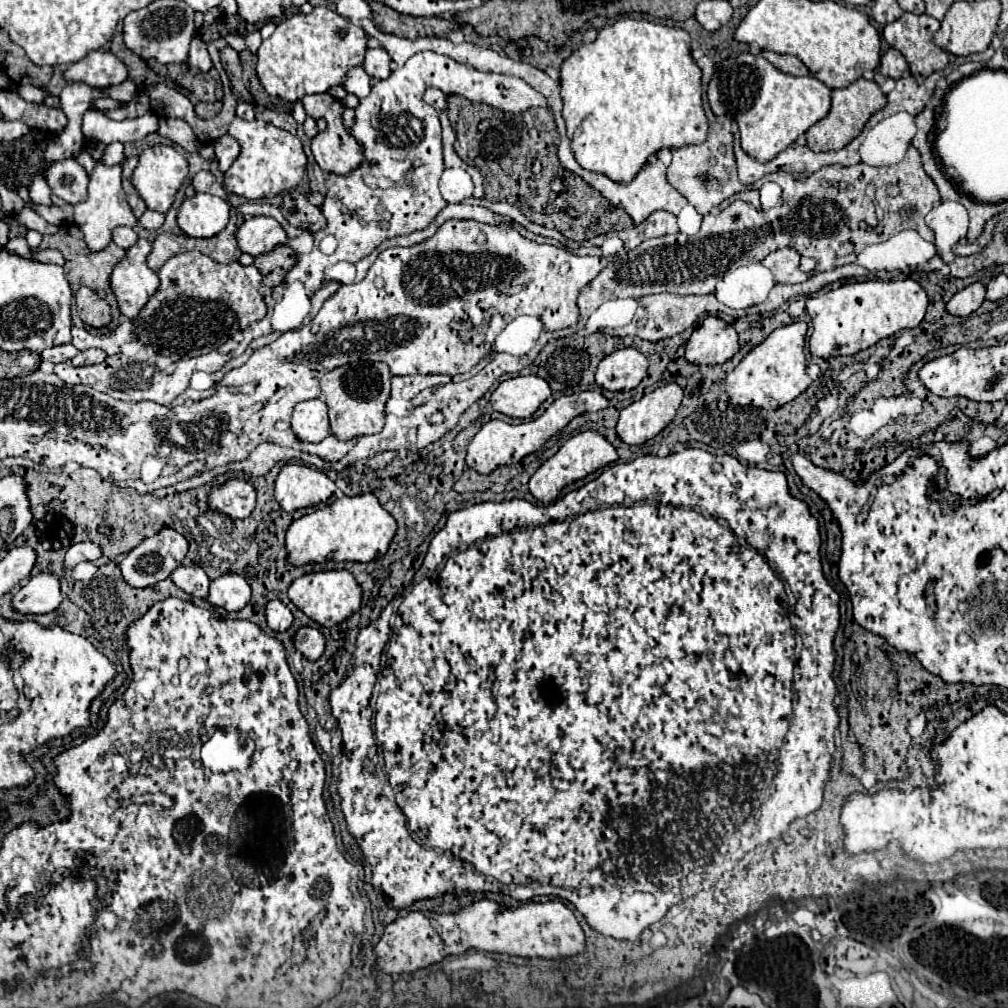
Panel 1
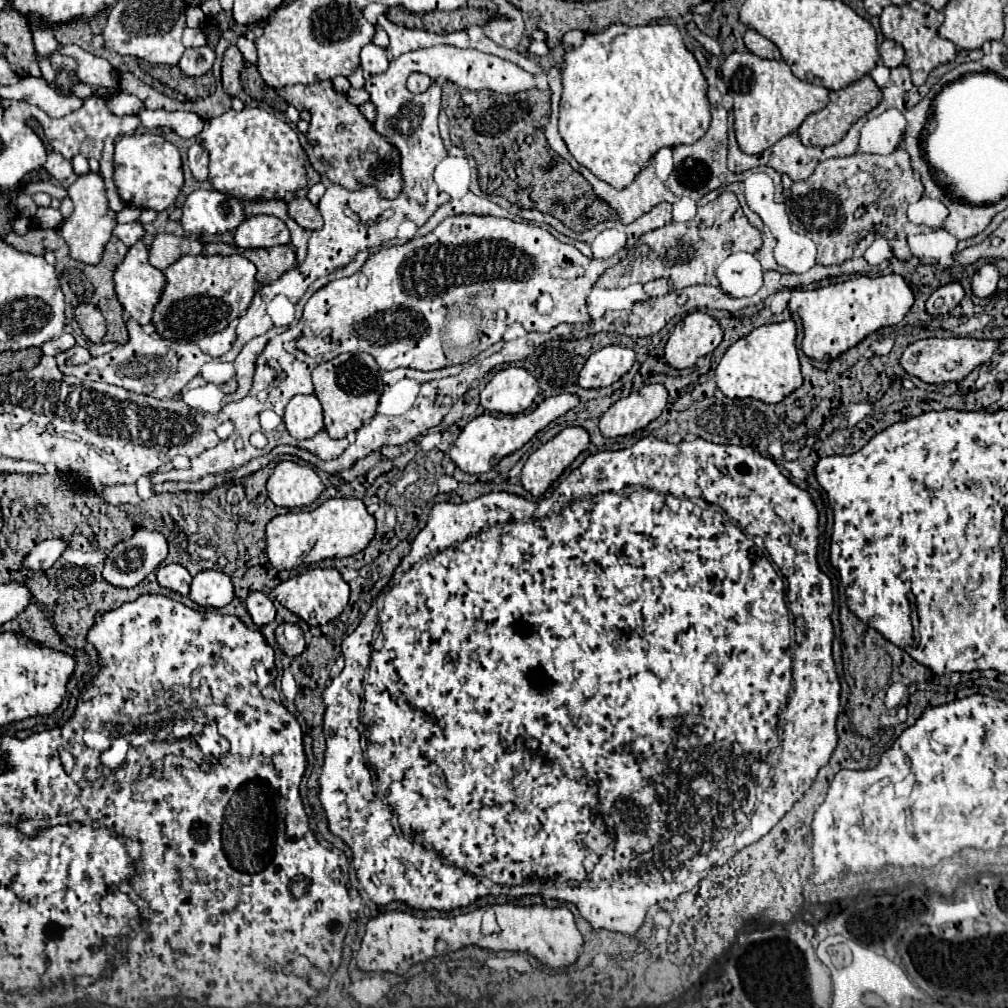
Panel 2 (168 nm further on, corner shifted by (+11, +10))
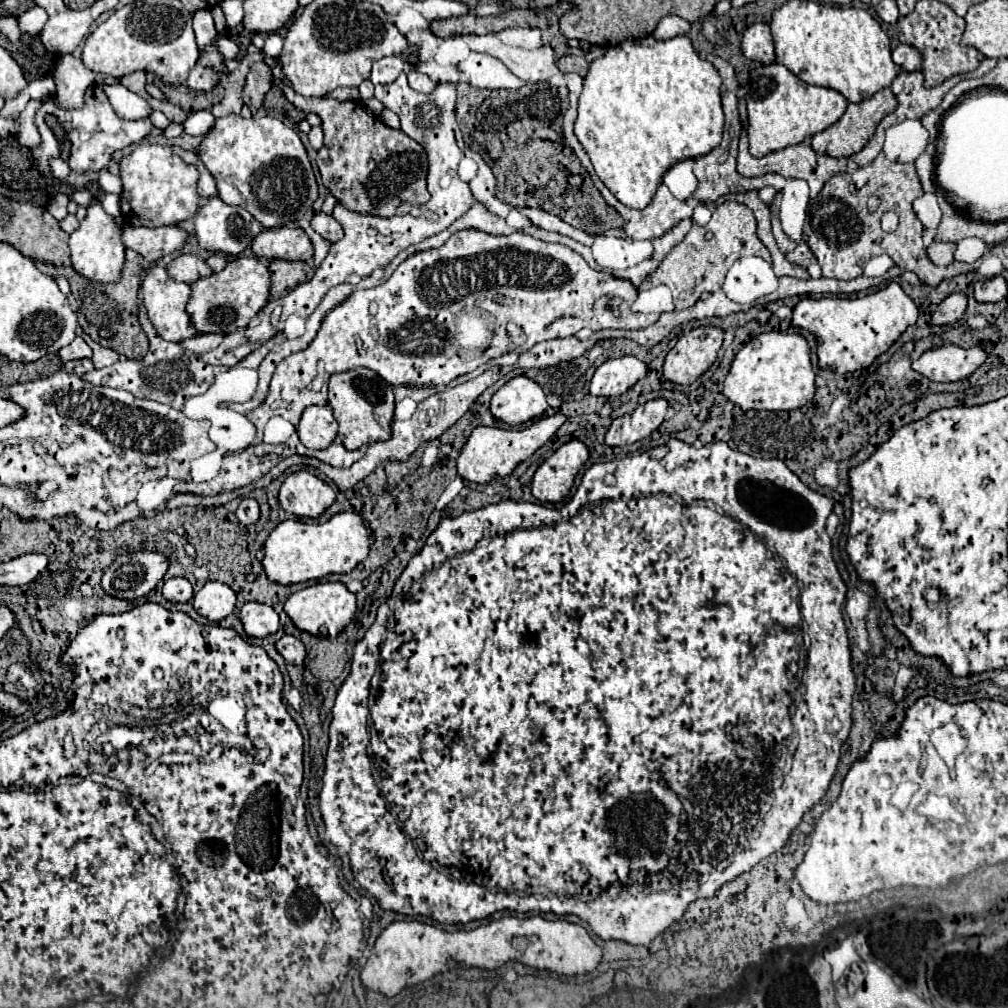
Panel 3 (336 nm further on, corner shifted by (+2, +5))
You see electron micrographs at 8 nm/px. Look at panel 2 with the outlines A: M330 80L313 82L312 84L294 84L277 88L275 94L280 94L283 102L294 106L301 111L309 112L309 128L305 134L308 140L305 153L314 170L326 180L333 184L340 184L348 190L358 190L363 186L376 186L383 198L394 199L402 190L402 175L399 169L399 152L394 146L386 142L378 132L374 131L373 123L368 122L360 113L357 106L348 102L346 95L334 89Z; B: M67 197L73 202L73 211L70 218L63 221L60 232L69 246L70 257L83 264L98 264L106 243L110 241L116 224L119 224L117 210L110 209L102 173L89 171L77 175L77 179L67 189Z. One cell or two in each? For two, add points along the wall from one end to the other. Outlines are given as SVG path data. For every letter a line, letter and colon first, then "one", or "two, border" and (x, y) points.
A: one
B: one

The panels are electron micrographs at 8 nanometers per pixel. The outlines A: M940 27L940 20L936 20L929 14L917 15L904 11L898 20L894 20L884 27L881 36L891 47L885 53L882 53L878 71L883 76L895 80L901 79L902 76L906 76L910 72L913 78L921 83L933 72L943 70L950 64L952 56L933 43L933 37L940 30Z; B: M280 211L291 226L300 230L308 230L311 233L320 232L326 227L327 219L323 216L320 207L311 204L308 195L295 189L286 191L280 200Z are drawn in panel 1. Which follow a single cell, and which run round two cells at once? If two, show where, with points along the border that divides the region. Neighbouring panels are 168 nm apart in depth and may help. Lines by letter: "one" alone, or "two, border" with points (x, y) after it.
A: two, border (890, 48), (894, 47), (905, 58), (909, 71)
B: one

